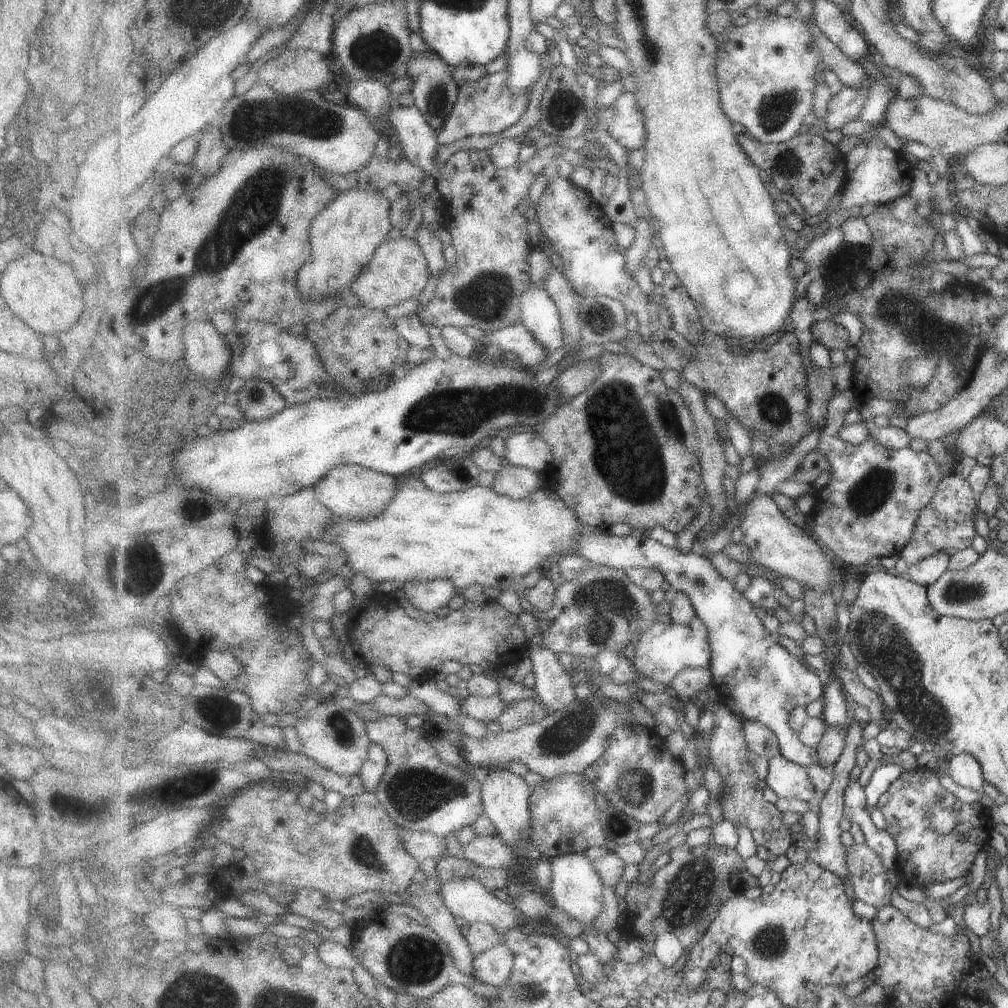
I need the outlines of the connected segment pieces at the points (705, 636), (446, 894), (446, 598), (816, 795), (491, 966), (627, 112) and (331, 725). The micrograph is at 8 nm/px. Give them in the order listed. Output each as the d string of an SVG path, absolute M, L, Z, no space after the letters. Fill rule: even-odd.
M698 615L690 624L656 622L643 636L643 644L633 653L633 660L641 676L663 682L668 687L684 669L711 669L713 652L709 627Z
M454 877L436 888L439 894L446 900L446 906L452 910L452 914L460 916L466 921L475 923L487 923L497 929L510 931L518 929L523 924L524 914L518 910L511 901L498 899L489 888L475 878Z
M450 579L408 581L401 585L409 602L424 612L436 612L456 596L457 586Z
M780 755L770 760L770 769L766 781L768 786L782 798L798 798L802 800L808 800L811 797L813 802L820 801L824 798L816 785L813 784L813 780L809 770L803 767L797 762L791 761L788 757Z
M503 942L486 952L476 954L475 976L486 984L502 987L509 983L514 965L515 954L506 942Z
M624 94L610 105L614 116L607 127L603 127L618 142L626 148L634 150L645 148L648 138L645 114L640 107L638 94Z
M330 702L320 703L317 708L310 711L309 715L310 717L296 724L304 754L342 776L360 775L374 744L373 737L370 736L369 730L366 730L368 720L361 714L354 714L352 710Z

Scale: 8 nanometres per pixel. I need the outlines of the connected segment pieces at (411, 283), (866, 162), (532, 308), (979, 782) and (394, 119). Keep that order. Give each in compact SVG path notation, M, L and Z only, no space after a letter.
M402 237L386 241L376 251L372 264L354 280L350 291L362 301L361 305L387 311L421 295L428 288L430 279L434 277L429 267L429 257L426 256L419 240Z
M880 140L862 141L860 144L864 145L862 149L864 158L850 174L850 184L847 185L846 194L844 194L843 206L859 205L861 207L874 204L878 208L880 205L892 204L910 194L913 189L911 176L915 167L904 154L900 150L888 148Z
M531 284L526 294L522 296L522 323L529 328L538 340L545 346L550 354L560 350L564 345L564 328L562 328L562 316L558 310L558 303L552 298L552 295L546 290L544 285Z
M970 753L958 755L950 760L949 775L959 785L979 793L984 792L987 778L982 763Z
M416 104L395 106L389 120L395 129L397 141L402 145L405 158L439 178L442 165L436 166L436 156L441 142L437 130L428 122L422 109Z

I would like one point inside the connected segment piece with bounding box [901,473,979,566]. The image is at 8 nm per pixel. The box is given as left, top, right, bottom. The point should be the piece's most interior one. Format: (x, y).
(945, 525)

